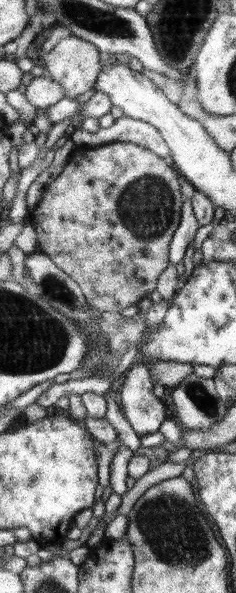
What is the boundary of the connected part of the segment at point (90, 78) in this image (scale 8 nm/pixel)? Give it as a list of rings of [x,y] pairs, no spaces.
[[[73,35],[53,46],[44,61],[45,76],[60,83],[65,98],[69,99],[93,89],[102,68],[100,51],[92,43]]]

